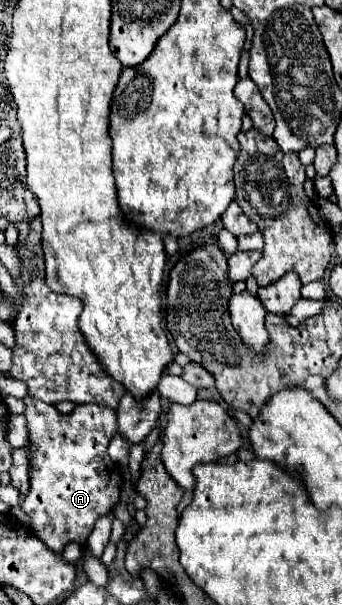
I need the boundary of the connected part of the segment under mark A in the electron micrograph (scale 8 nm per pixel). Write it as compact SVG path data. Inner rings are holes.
M30 396L25 397L24 403L27 430L29 430L29 454L31 454L29 460L31 488L21 502L21 510L29 518L35 536L41 542L45 542L45 546L51 552L61 554L69 542L85 546L95 520L109 514L119 502L119 490L123 484L121 470L107 454L107 444L117 430L117 416L113 416L111 408L97 404L75 406L71 414L61 414L54 405L45 404Z

